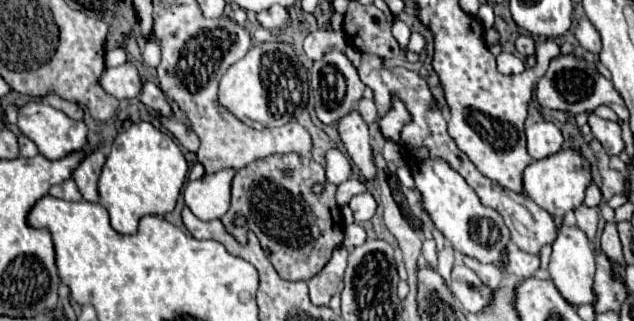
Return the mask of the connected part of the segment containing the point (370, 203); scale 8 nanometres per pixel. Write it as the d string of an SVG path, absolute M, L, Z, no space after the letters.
M364 192L364 194L358 194L350 200L350 208L354 210L354 220L364 222L364 220L370 220L374 216L378 204L370 192Z

